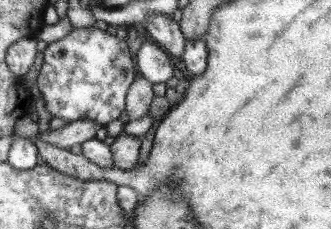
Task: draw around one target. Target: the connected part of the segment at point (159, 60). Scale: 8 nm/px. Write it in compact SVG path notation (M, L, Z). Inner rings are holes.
M146 41L136 53L137 70L150 84L164 84L174 76L174 65L169 54L157 44Z

